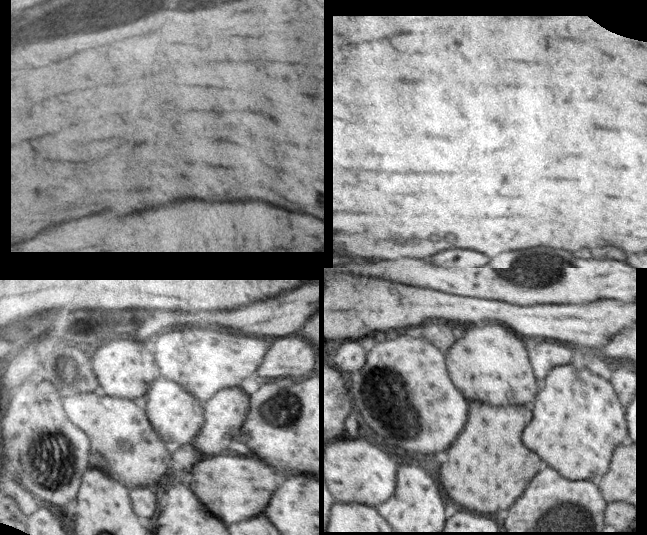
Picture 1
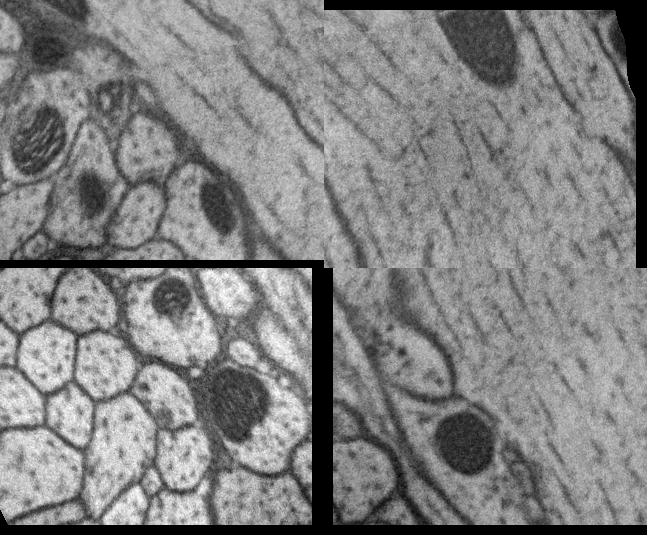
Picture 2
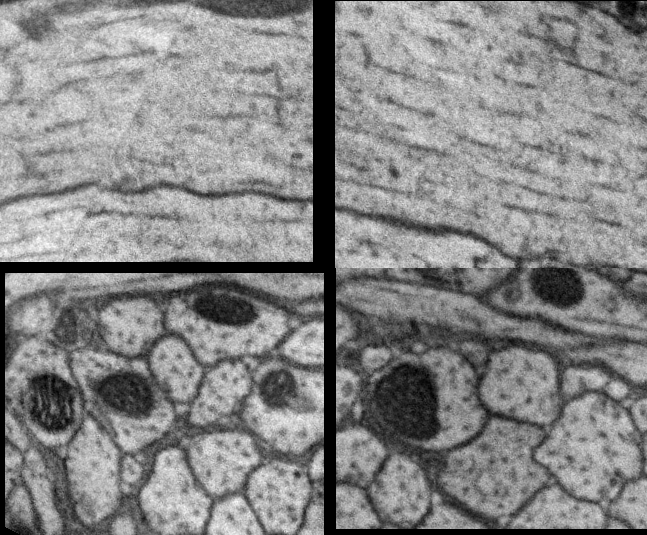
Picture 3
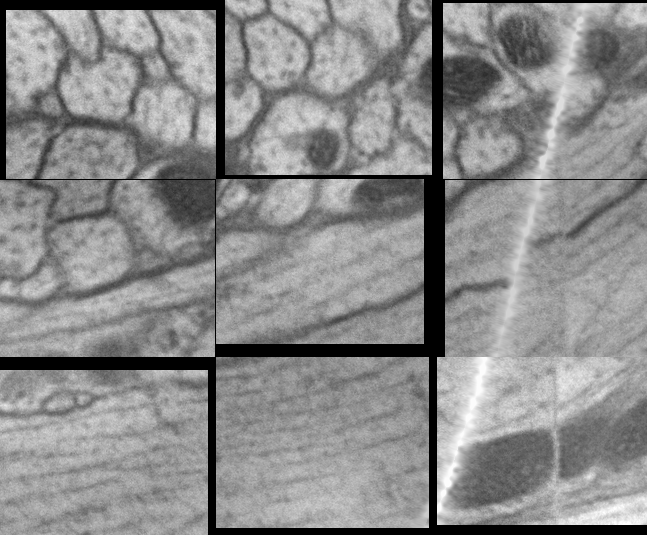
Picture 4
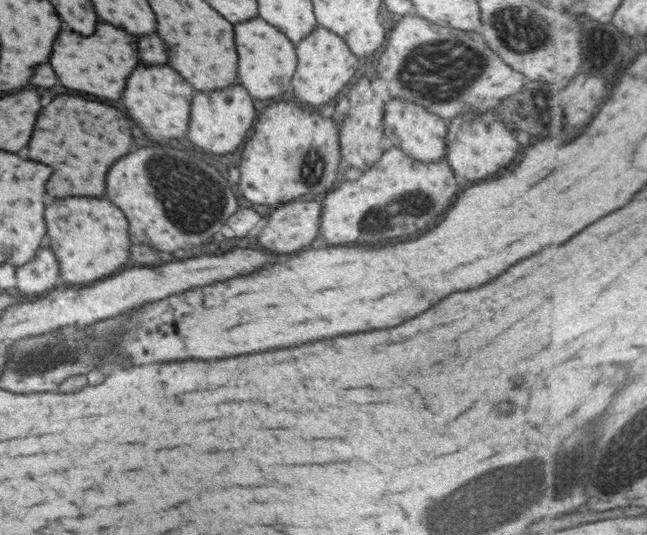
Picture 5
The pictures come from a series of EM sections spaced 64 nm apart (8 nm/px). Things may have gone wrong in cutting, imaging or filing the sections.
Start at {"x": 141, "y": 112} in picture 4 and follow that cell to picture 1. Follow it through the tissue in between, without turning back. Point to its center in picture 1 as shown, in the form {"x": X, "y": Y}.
{"x": 416, "y": 512}

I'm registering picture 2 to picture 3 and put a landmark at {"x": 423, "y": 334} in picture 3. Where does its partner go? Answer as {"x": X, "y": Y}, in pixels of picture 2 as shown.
{"x": 301, "y": 378}

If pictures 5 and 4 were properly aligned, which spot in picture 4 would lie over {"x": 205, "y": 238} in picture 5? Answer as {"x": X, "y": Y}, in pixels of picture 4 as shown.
{"x": 203, "y": 237}

